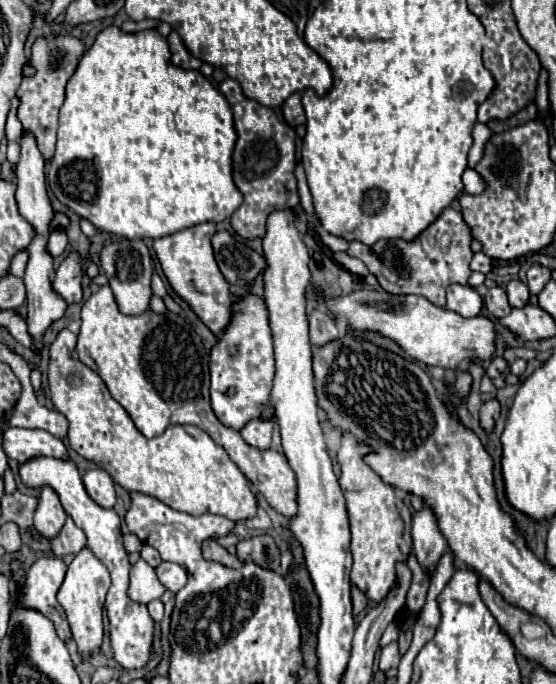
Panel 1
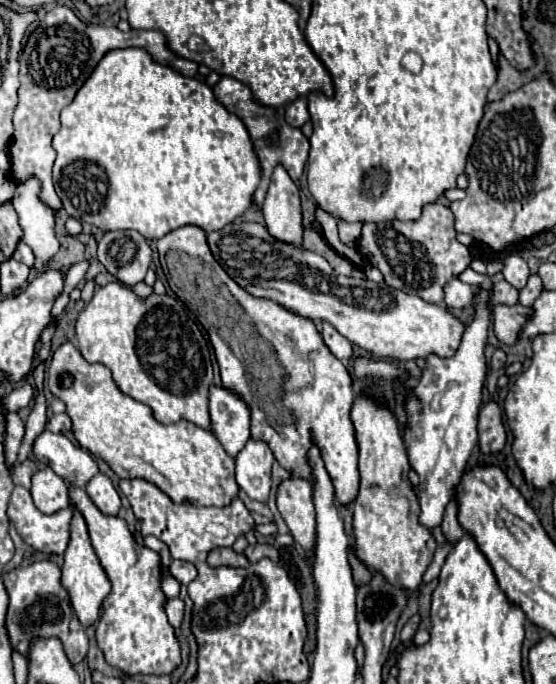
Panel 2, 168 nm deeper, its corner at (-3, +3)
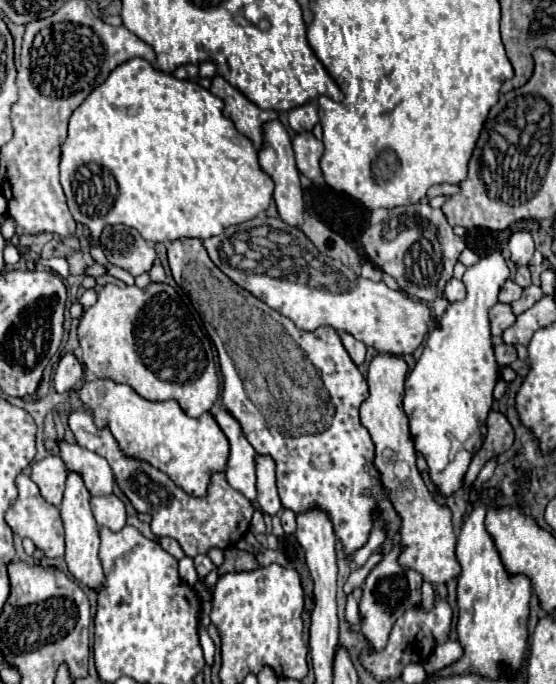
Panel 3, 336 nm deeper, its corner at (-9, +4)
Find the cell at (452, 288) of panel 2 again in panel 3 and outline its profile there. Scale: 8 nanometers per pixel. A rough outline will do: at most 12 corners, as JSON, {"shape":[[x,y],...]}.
{"shape":[[456,278],[446,284],[444,296],[450,302],[464,300],[466,288]]}

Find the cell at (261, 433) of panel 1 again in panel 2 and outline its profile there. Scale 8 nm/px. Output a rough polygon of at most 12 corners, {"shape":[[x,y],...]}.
{"shape":[[252,437],[236,457],[236,483],[266,501],[272,449]]}

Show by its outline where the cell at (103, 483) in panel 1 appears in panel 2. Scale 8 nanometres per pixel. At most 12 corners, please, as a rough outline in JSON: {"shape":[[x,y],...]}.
{"shape":[[98,473],[86,483],[94,505],[116,515],[120,495],[108,475]]}

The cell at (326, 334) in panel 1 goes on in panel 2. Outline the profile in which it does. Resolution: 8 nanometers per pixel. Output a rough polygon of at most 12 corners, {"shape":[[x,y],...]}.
{"shape":[[322,321],[326,347],[344,365],[352,359],[352,343],[328,321]]}

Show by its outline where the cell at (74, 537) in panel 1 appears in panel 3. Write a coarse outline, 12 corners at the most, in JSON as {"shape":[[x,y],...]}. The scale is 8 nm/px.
{"shape":[[30,476],[16,478],[18,498],[6,524],[46,558],[64,556],[60,510]]}

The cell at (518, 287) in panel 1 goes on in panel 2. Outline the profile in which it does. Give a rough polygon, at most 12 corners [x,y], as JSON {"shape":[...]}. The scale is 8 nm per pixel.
{"shape":[[520,255],[504,259],[504,279],[518,291],[528,283],[528,265]]}

